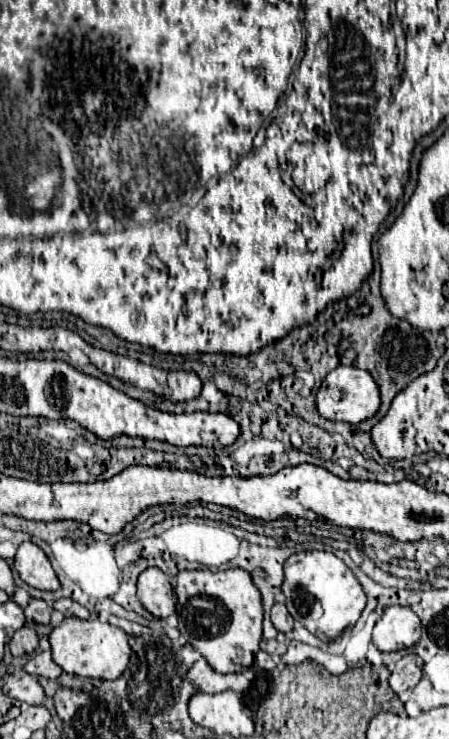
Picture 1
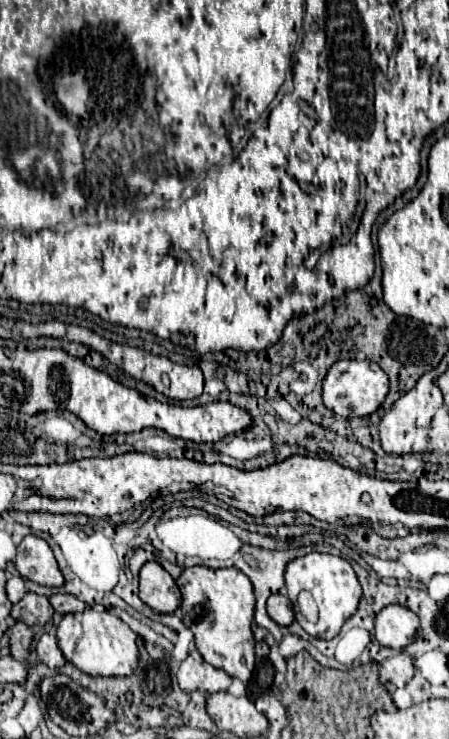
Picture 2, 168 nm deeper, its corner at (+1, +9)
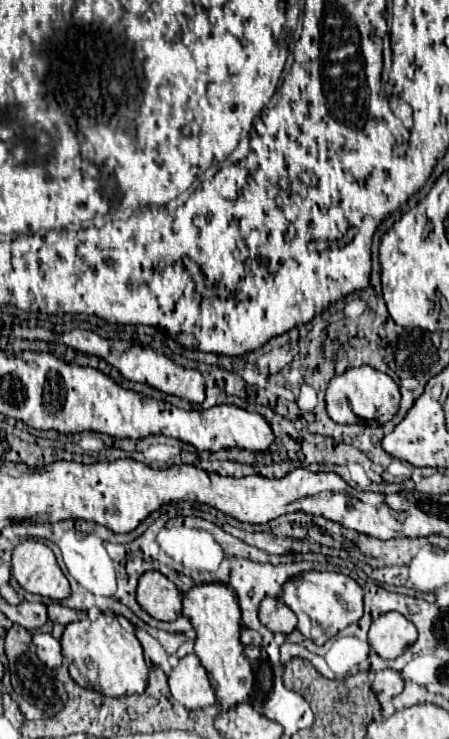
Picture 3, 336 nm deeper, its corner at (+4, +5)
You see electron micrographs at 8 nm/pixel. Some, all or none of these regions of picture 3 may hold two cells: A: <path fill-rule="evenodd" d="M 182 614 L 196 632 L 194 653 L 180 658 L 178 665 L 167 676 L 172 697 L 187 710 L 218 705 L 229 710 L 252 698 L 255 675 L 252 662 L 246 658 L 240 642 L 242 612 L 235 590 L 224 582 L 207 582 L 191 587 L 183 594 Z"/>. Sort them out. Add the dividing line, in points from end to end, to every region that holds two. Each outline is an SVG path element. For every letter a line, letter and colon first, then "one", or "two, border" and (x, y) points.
A: two, border (195, 652), (207, 673), (218, 704)

